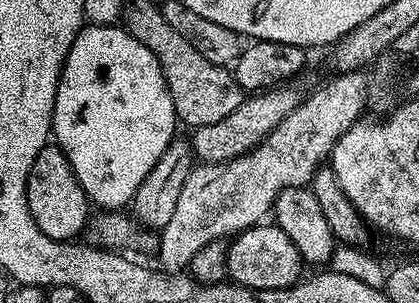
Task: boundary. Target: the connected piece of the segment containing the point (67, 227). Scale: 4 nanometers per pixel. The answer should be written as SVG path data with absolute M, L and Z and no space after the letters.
M47 143L40 155L36 155L36 163L32 163L32 171L26 180L26 198L32 219L36 219L36 227L40 227L40 231L53 241L73 242L77 238L74 236L85 225L87 228L92 217L92 206L86 200L86 193L80 187L64 151L54 143Z

